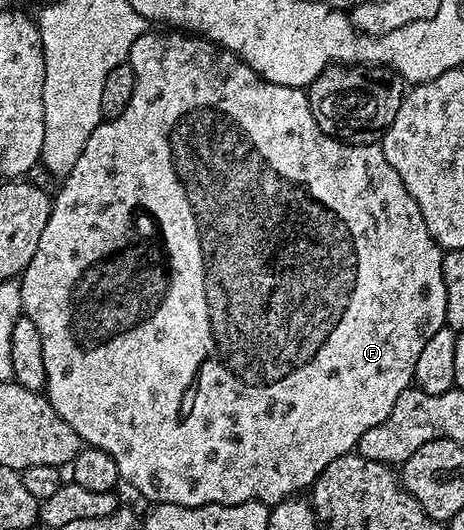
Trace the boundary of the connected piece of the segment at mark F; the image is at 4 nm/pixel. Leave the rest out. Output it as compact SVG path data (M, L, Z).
M167 32L171 34L142 34L131 46L129 65L135 73L133 84L133 100L129 100L129 108L121 112L121 116L108 118L100 122L97 128L85 140L85 148L81 152L77 164L73 164L73 172L62 179L59 191L54 191L49 220L45 224L45 232L41 232L41 240L37 240L37 252L33 252L33 260L23 270L18 279L21 292L23 314L33 324L37 324L37 332L41 332L41 348L45 356L45 376L47 384L45 397L53 404L57 416L77 432L80 443L95 446L101 452L109 452L117 464L117 472L124 483L128 482L143 498L148 498L151 504L181 504L182 506L208 506L221 504L245 504L246 502L264 502L270 508L286 498L298 495L314 486L319 474L333 460L352 453L358 447L361 436L369 432L389 412L393 412L393 404L397 404L397 396L405 392L415 381L417 359L425 344L437 336L439 330L447 326L447 297L445 296L445 276L443 275L444 249L433 240L425 220L421 216L421 208L417 208L417 200L409 196L409 188L401 184L401 176L397 176L393 164L385 160L382 145L348 144L337 138L330 138L313 120L311 105L306 93L298 86L282 86L273 84L262 78L256 70L249 68L234 54L223 46L211 42L208 38L196 36L190 32Z

